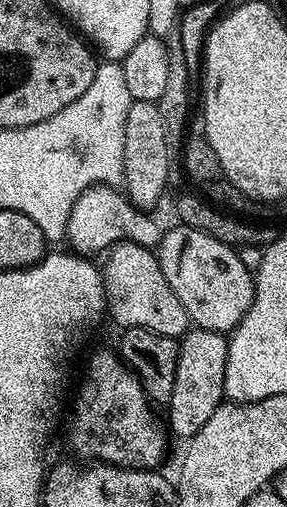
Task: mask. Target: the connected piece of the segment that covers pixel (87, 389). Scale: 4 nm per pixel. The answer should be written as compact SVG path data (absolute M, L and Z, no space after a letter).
M95 352L87 364L87 377L75 400L75 420L79 425L71 444L81 455L104 464L154 469L167 452L168 433L162 423L155 421L152 401L145 395L135 373L111 352Z

